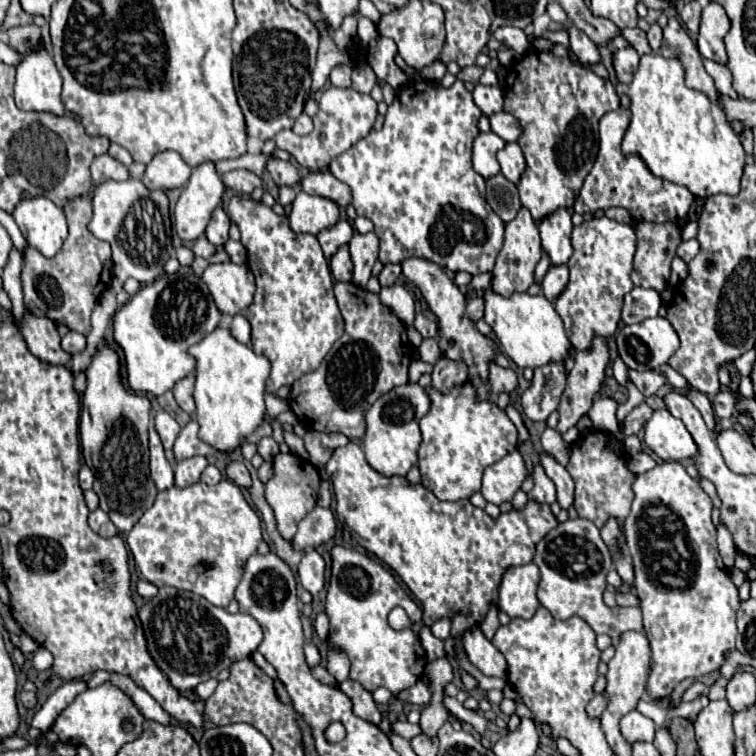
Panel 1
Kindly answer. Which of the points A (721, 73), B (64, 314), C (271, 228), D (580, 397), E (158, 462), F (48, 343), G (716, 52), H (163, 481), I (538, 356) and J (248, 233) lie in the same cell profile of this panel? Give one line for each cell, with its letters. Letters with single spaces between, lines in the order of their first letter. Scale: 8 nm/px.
A
B
C J
D
E H
F
G
I

